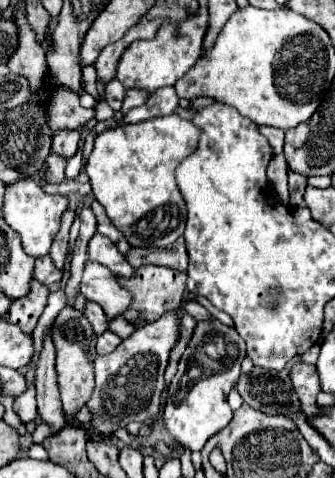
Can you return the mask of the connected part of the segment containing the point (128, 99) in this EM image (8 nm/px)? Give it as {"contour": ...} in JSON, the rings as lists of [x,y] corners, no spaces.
{"contour":[[[127,90],[127,94],[125,94],[125,100],[123,100],[123,114],[125,112],[129,112],[131,108],[137,108],[137,106],[143,106],[143,102],[149,98],[149,94],[147,92],[143,92],[143,90]]]}

